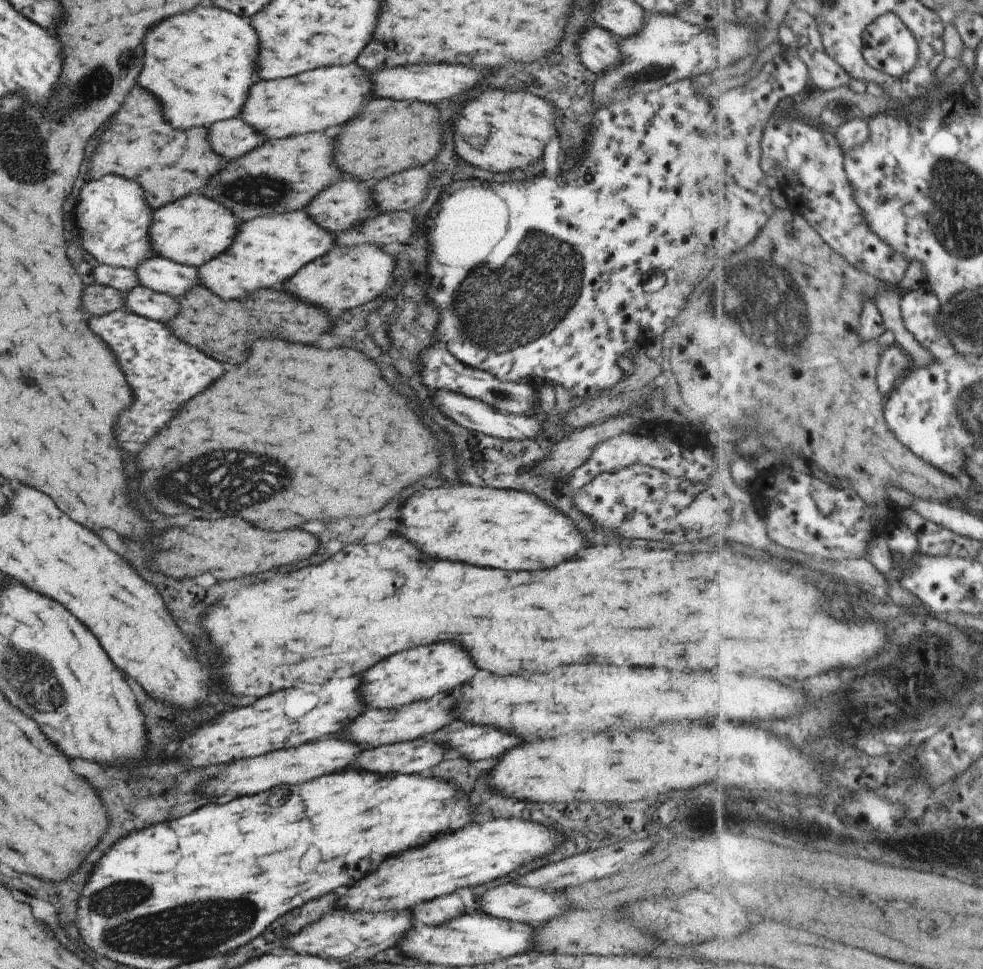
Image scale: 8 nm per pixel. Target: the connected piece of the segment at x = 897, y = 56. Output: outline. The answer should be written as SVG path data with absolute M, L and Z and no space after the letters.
M894 12L883 14L867 27L863 35L863 46L866 61L872 67L892 77L902 77L911 72L911 68L917 64L920 55L918 39L913 36L908 24Z

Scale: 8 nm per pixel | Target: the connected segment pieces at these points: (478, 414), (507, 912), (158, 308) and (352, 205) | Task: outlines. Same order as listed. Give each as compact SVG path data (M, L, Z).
M431 390L431 404L445 416L451 418L455 424L469 428L469 430L477 430L477 432L489 435L490 437L504 438L507 440L521 440L534 437L542 433L541 416L536 413L531 414L513 414L502 413L495 407L489 406L484 402L455 394L455 392L445 392L445 390Z
M513 883L499 884L485 890L478 898L474 898L478 905L478 912L494 919L506 920L514 923L525 923L530 927L537 927L554 916L567 912L566 901L562 894L553 894L529 887L517 886Z
M137 285L123 292L123 309L138 314L143 318L166 324L176 315L178 304L174 297L163 293L156 293L144 286Z
M335 180L313 196L301 210L319 227L335 233L379 212L368 198L368 186L355 180Z

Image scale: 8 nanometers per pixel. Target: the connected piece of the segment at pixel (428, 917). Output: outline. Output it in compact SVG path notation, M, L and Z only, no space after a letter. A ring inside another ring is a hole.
M453 892L419 903L416 907L409 909L409 912L414 923L431 926L454 919L463 913L463 910L461 898Z

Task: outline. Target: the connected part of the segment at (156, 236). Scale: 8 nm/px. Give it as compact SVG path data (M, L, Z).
M195 194L183 195L152 209L148 226L148 243L153 254L178 265L197 268L220 252L226 251L243 222L234 217L218 202Z

